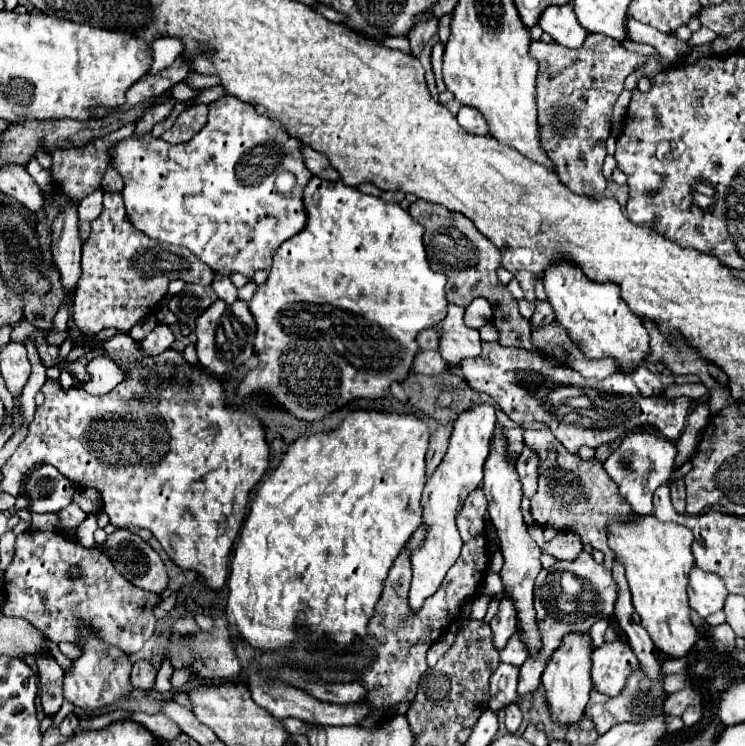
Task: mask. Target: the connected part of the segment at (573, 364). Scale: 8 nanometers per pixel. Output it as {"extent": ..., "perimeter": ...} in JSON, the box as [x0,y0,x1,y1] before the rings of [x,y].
{"extent":[569,357,618,379],"perimeter":[[[611,357],[588,361],[577,359],[569,361],[569,367],[585,378],[596,379],[604,379],[618,370],[617,360]]]}

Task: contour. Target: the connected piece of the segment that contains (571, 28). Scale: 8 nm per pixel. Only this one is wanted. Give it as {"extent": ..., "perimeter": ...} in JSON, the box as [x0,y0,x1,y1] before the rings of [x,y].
{"extent":[539,5,589,49],"perimeter":[[[561,5],[561,7],[549,7],[541,15],[539,27],[551,35],[559,45],[579,49],[589,35],[589,31],[577,21],[573,5]]]}

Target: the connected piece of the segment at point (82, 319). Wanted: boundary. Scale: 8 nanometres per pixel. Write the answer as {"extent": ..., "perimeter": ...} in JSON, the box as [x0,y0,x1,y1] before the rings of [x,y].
{"extent":[73,193,215,335],"perimeter":[[[121,193],[103,195],[103,211],[91,222],[89,239],[83,243],[81,263],[83,275],[81,285],[75,287],[73,325],[83,335],[97,335],[107,327],[127,333],[135,323],[145,319],[149,311],[153,313],[159,301],[167,295],[167,285],[173,279],[199,285],[211,285],[215,279],[215,273],[187,247],[165,245],[137,233],[137,229],[133,229],[125,217]]]}

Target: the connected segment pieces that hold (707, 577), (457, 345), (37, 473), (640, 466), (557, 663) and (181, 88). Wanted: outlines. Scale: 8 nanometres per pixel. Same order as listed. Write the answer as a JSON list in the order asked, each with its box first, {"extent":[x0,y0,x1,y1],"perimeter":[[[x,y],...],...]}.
[{"extent":[687,567,729,617],"perimeter":[[[695,567],[691,573],[687,593],[689,593],[691,609],[695,609],[701,617],[721,611],[725,605],[725,599],[729,595],[725,583],[715,573],[705,573]]]},{"extent":[437,303,481,367],"perimeter":[[[449,303],[445,319],[437,323],[437,329],[441,333],[439,353],[451,367],[459,367],[463,359],[477,357],[481,353],[479,331],[465,327],[463,311],[463,307]]]},{"extent":[25,465,77,513],"perimeter":[[[53,465],[37,467],[27,483],[25,495],[29,497],[29,511],[33,513],[57,513],[73,501],[77,487],[63,477]]]},{"extent":[605,433,677,507],"perimeter":[[[631,433],[605,461],[605,471],[617,483],[619,493],[627,499],[631,507],[653,507],[651,499],[655,489],[667,483],[671,473],[675,471],[673,469],[675,455],[677,455],[677,449],[667,439],[659,439],[649,433]]]},{"extent":[541,633,593,727],"perimeter":[[[571,633],[569,637],[565,637],[563,645],[551,655],[551,661],[547,663],[541,683],[545,687],[545,695],[547,695],[547,707],[551,713],[551,721],[563,727],[571,727],[577,725],[583,719],[585,707],[589,703],[589,691],[593,689],[591,685],[591,643],[589,643],[589,635],[587,633]]]},{"extent":[173,83,201,101],"perimeter":[[[179,83],[177,87],[173,87],[173,95],[175,95],[177,101],[189,101],[189,99],[195,99],[199,93],[201,93],[201,89],[193,89],[193,87],[189,87],[187,83]]]}]

